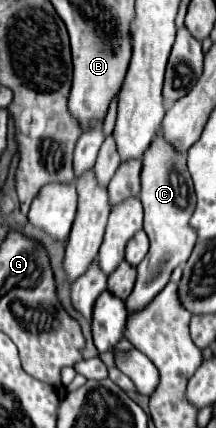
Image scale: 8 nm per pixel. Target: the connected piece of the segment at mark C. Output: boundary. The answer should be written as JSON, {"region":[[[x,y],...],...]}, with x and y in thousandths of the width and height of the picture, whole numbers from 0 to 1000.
{"region":[[[750,306],[722,311],[713,334],[694,334],[676,362],[657,362],[648,428],[648,465],[667,479],[667,540],[694,558],[694,586],[639,619],[630,666],[583,703],[593,727],[639,727],[676,717],[676,708],[694,708],[713,689],[731,689],[769,671],[796,633],[880,600],[889,577],[917,558],[917,549],[898,549],[898,535],[880,530],[880,502],[898,498],[907,465],[861,390],[861,362],[824,362],[806,343],[769,343],[769,334],[750,334]]]}

